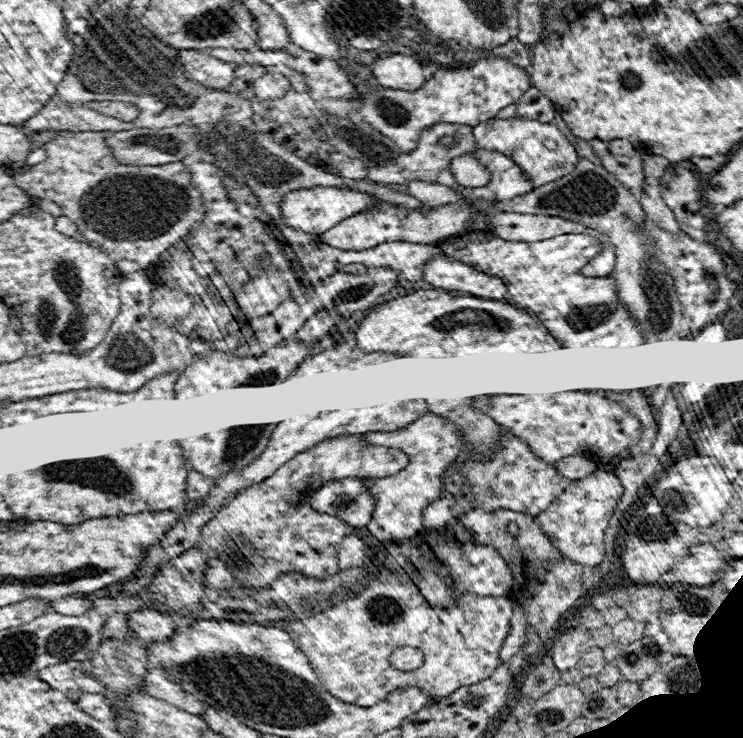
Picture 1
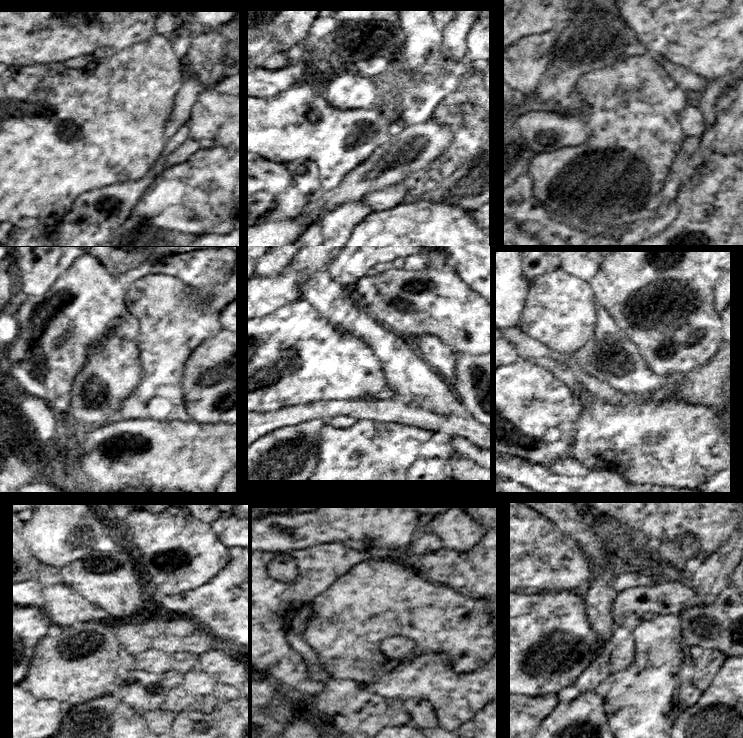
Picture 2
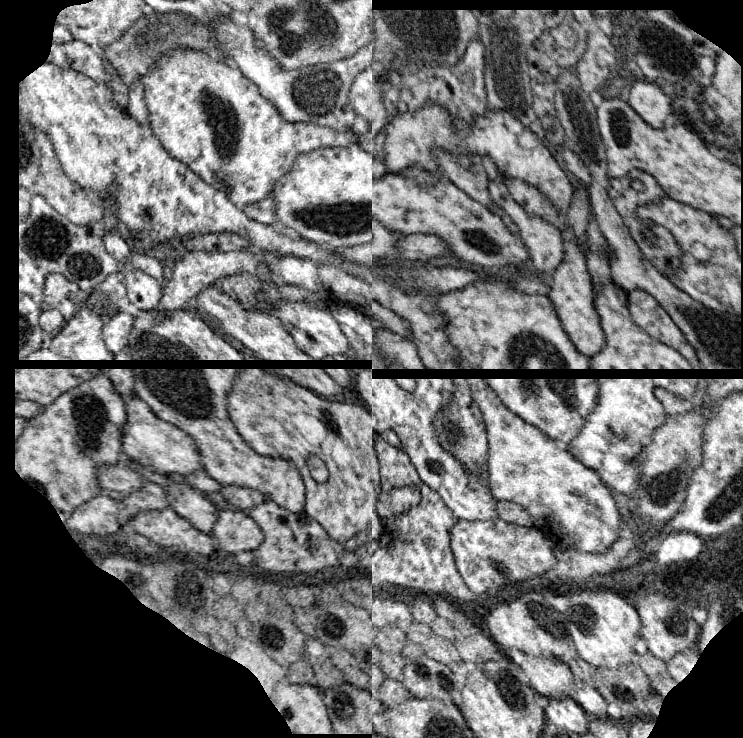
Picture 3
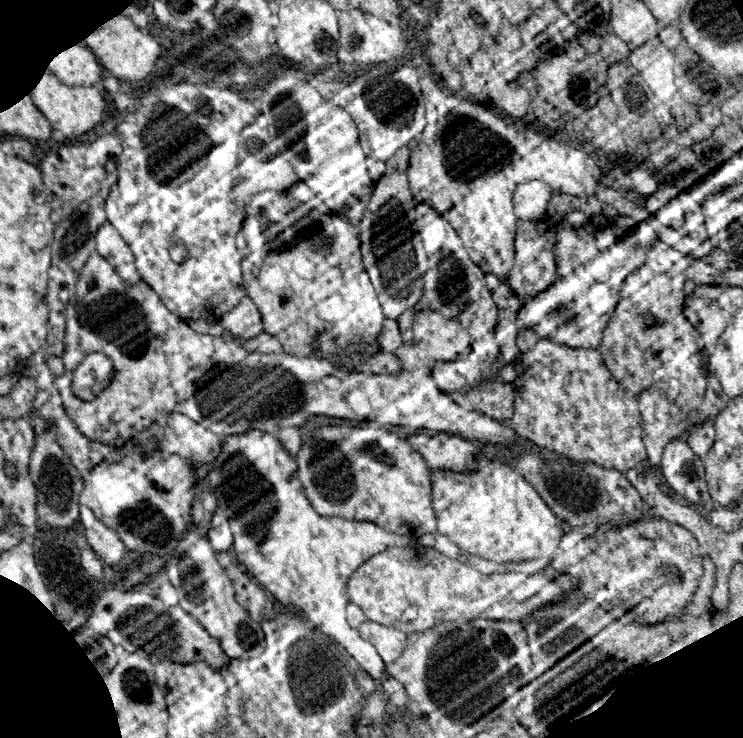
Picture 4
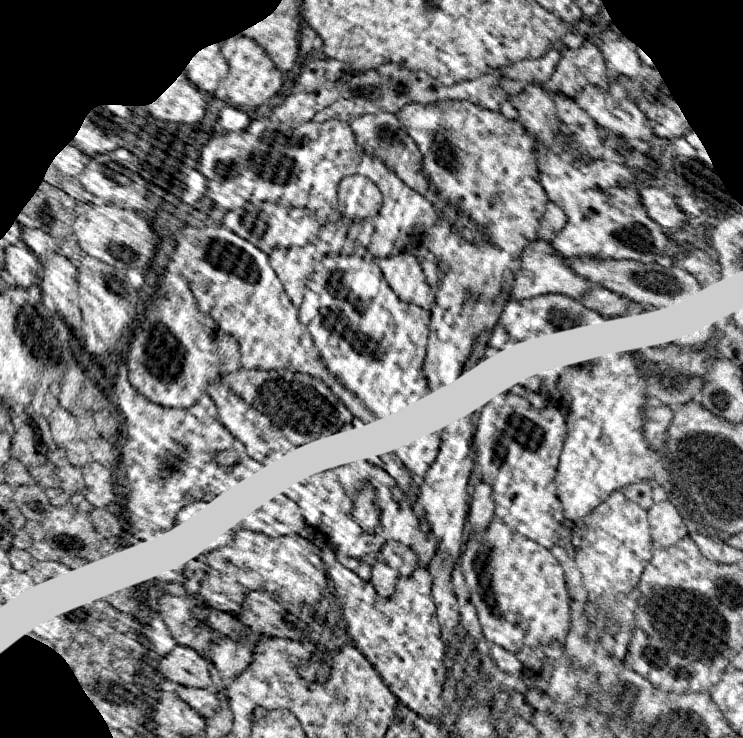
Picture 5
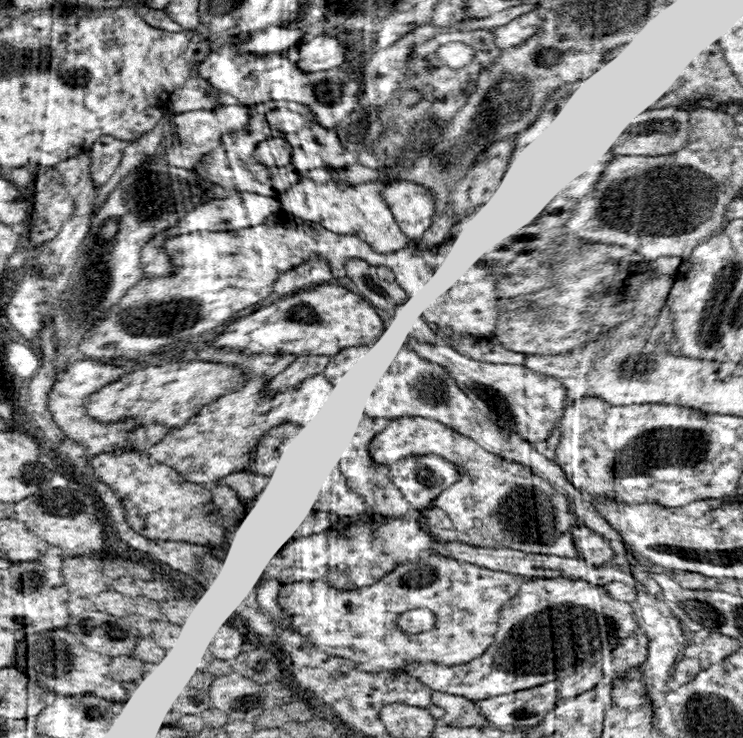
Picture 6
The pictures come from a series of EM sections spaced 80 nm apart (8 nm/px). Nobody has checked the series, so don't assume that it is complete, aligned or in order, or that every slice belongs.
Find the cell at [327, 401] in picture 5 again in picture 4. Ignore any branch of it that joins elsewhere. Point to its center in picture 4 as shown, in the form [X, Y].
[395, 259]

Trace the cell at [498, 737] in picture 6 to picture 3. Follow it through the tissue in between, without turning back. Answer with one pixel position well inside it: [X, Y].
[191, 506]

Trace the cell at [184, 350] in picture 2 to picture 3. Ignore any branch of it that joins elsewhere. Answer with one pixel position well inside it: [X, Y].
[631, 363]

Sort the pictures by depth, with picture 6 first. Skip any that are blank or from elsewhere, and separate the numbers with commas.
6, 1, 3, 2, 5, 4

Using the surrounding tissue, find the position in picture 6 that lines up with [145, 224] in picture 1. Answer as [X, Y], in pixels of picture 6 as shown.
[650, 217]

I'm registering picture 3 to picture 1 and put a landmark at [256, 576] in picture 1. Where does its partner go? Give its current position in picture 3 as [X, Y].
[242, 305]

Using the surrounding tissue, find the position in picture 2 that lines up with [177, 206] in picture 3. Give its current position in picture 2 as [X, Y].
[661, 520]

